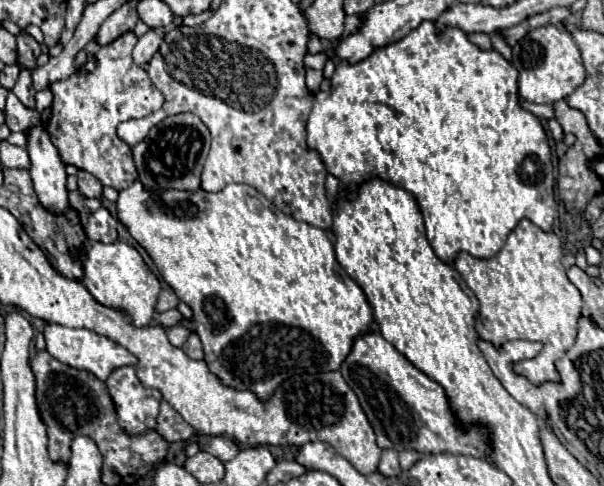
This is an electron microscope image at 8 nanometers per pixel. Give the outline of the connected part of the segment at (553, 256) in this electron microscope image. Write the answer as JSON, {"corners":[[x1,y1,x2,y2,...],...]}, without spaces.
{"corners":[[520,220,508,234,504,248,492,258,474,258,460,252,454,268,462,274,468,288,476,294,480,310,476,316,476,332,482,340,500,346,506,340,538,340,544,342,542,352,532,360,522,360,514,370,534,384,558,380,554,362,562,358,576,340,576,322,582,314,582,298,578,288,566,278,560,262,562,242,554,232,544,232,530,220]]}

